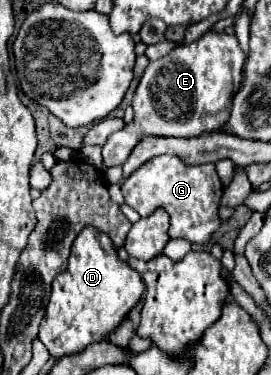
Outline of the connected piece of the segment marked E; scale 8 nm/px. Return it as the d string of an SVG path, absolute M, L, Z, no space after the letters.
M206 32L192 44L176 46L168 56L154 60L142 74L134 94L134 124L108 136L102 146L104 164L122 166L136 142L146 134L194 138L200 134L218 132L230 118L232 98L238 90L238 72L244 66L244 52L236 36L226 32Z

